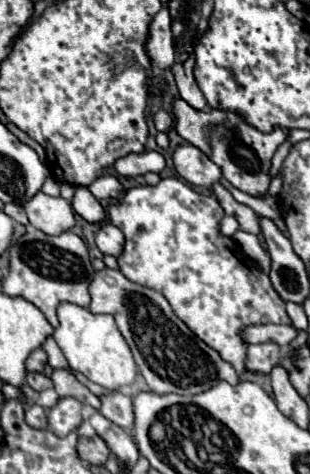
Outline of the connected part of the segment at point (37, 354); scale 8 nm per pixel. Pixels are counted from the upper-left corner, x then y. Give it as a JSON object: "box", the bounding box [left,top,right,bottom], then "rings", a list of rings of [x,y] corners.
{"box":[25,348,47,372],"rings":[[[41,348],[33,350],[33,352],[29,354],[27,362],[25,362],[27,372],[43,372],[43,366],[45,366],[45,364],[47,364],[47,354],[45,354]]]}

